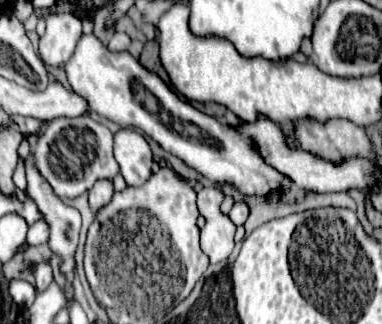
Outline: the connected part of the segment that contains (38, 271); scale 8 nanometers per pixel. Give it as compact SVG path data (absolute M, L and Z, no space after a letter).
M39 262L39 264L31 264L27 270L31 270L31 274L35 276L37 282L51 282L53 280L53 272L51 272L51 264L49 262Z

